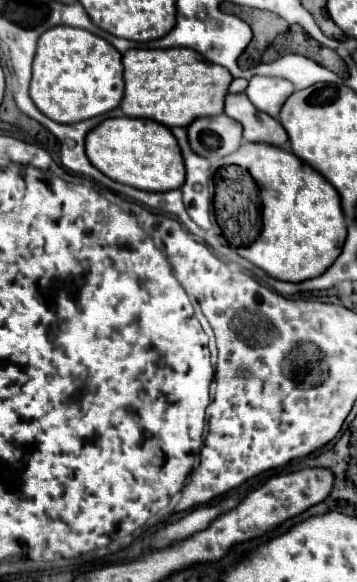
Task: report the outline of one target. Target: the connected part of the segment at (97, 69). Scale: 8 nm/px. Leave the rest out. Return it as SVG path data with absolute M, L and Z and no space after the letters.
M65 25L41 35L33 61L31 99L49 119L57 123L71 123L67 119L75 119L79 123L117 109L123 97L123 85L121 53L105 39L91 31Z

